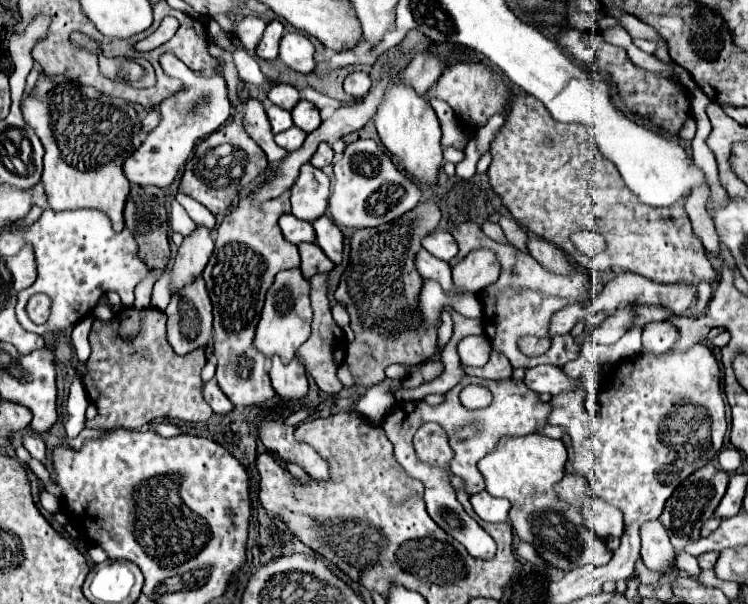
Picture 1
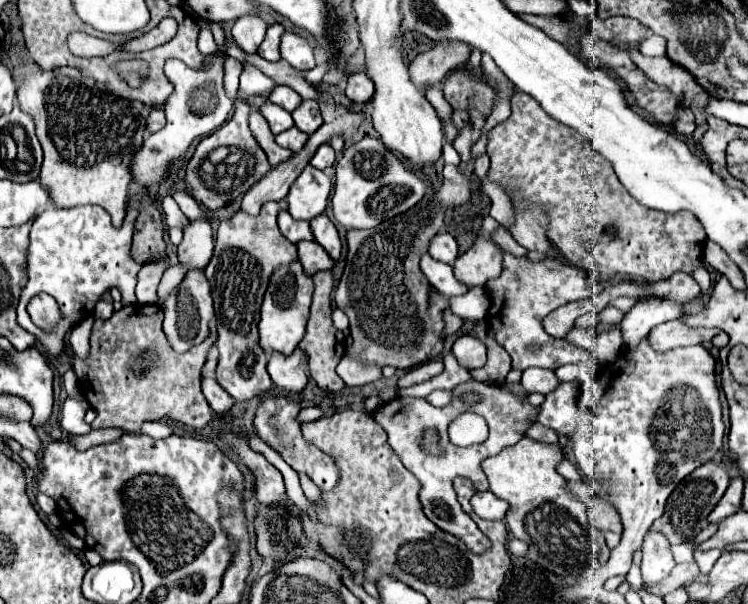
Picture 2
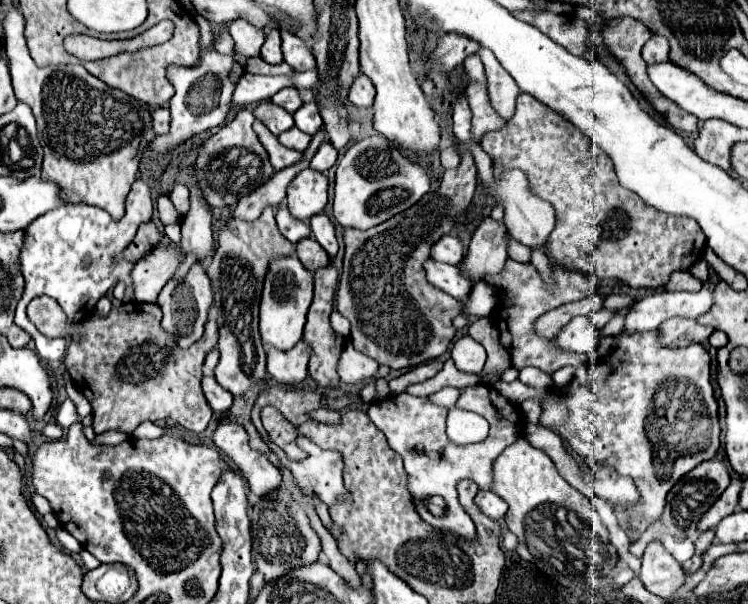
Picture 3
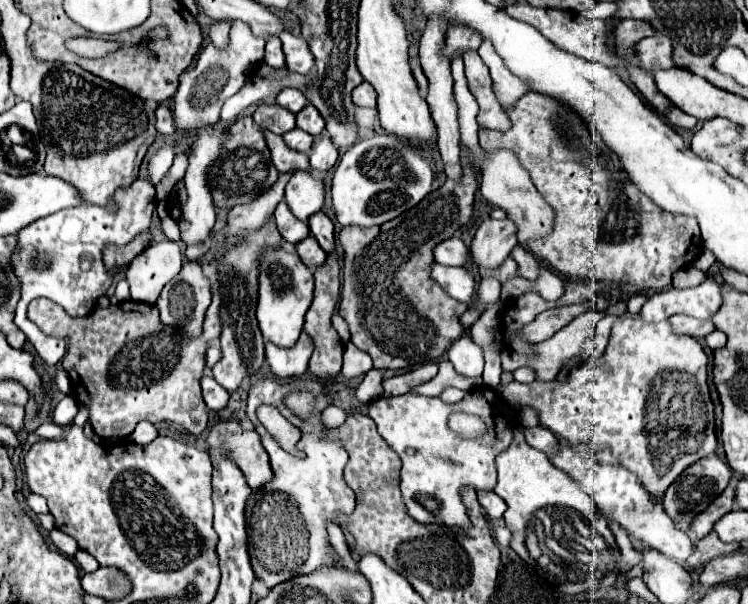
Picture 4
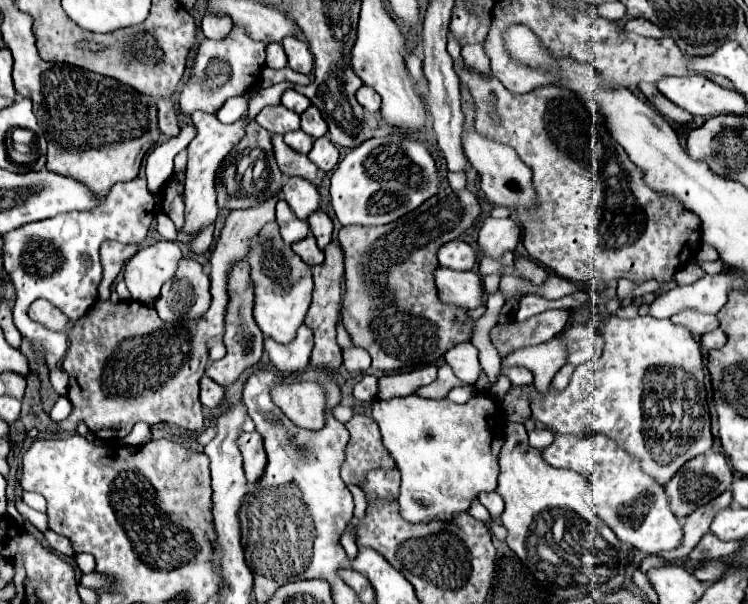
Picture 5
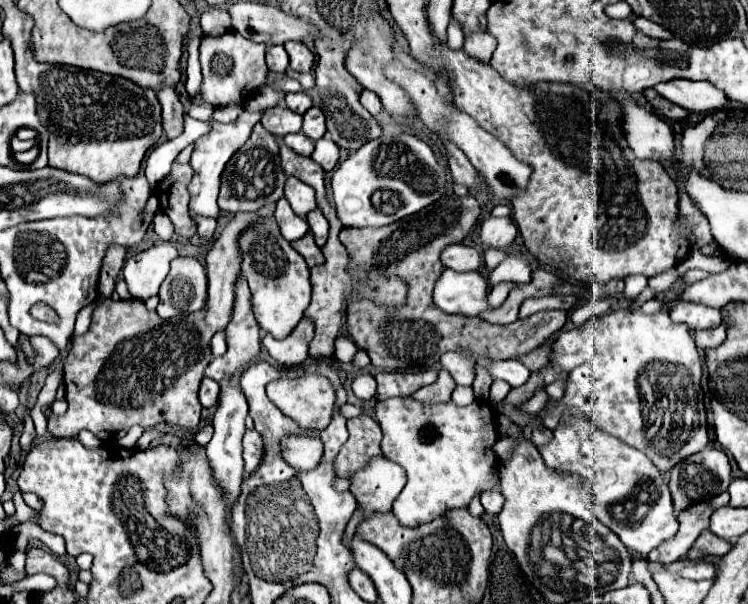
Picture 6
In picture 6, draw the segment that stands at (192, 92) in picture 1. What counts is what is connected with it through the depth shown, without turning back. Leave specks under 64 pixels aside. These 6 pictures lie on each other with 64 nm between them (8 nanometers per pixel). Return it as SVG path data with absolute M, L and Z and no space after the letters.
M230 30L222 36L204 36L200 44L200 64L204 74L202 94L200 94L202 100L216 108L224 108L228 104L242 104L250 92L260 90L264 86L276 88L284 93L304 92L300 83L292 78L270 80L264 54L266 54L266 44L256 44L240 36L236 30Z

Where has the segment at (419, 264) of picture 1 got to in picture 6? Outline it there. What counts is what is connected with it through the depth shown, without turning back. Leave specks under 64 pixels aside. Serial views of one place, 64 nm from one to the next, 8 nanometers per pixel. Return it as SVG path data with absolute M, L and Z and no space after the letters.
M446 268L446 272L438 278L434 286L434 304L448 312L448 314L462 314L462 316L480 316L484 310L490 310L488 304L488 280L480 272L456 272Z

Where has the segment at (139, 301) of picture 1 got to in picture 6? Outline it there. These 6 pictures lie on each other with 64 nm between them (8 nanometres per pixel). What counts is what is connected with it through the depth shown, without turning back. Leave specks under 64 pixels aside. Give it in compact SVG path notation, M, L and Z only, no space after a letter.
M146 250L146 258L138 256L138 272L124 272L124 280L128 284L128 290L132 298L148 300L150 296L156 296L160 290L160 284L168 276L170 260L178 254L164 254L156 250Z

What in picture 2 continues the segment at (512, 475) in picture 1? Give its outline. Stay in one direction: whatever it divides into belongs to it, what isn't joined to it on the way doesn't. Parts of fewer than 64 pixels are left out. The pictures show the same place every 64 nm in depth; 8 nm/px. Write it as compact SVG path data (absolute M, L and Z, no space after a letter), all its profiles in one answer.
M524 436L518 444L486 458L482 468L488 476L490 490L510 504L506 524L518 540L530 546L526 558L570 582L572 576L578 576L594 562L606 562L610 548L606 546L604 532L588 524L586 504L568 494L566 480L556 472L560 458L560 446L540 444Z

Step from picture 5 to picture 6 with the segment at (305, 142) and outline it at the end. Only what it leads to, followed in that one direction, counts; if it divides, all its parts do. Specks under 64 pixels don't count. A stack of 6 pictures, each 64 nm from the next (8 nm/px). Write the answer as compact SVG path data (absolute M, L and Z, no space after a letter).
M298 132L298 134L286 134L284 136L284 144L288 148L292 148L300 156L310 156L312 148L314 148L314 142L308 136L304 136L302 132Z

